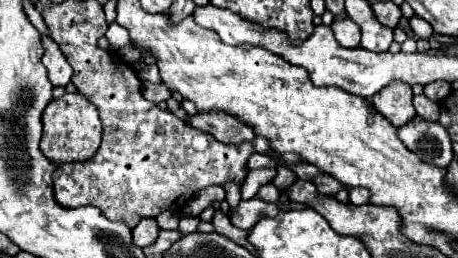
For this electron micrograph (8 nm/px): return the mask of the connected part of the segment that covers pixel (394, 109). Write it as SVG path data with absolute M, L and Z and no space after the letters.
M403 81L389 83L381 91L377 91L371 101L377 107L377 111L383 117L387 117L393 125L405 125L405 121L415 117L415 109L411 103L413 91L411 91L411 85Z

